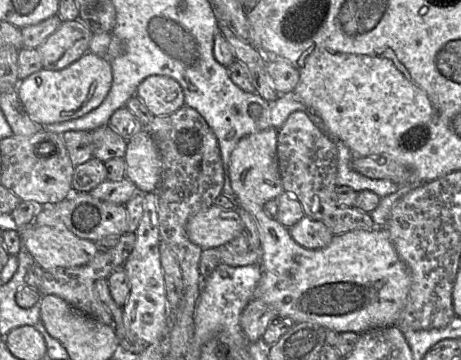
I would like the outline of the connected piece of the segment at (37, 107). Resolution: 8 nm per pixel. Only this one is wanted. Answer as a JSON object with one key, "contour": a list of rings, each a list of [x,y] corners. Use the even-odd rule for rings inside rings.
{"contour":[[[88,51],[77,61],[61,70],[42,68],[21,80],[16,90],[29,117],[37,124],[46,125],[86,115],[102,103],[111,84],[110,60]]]}

